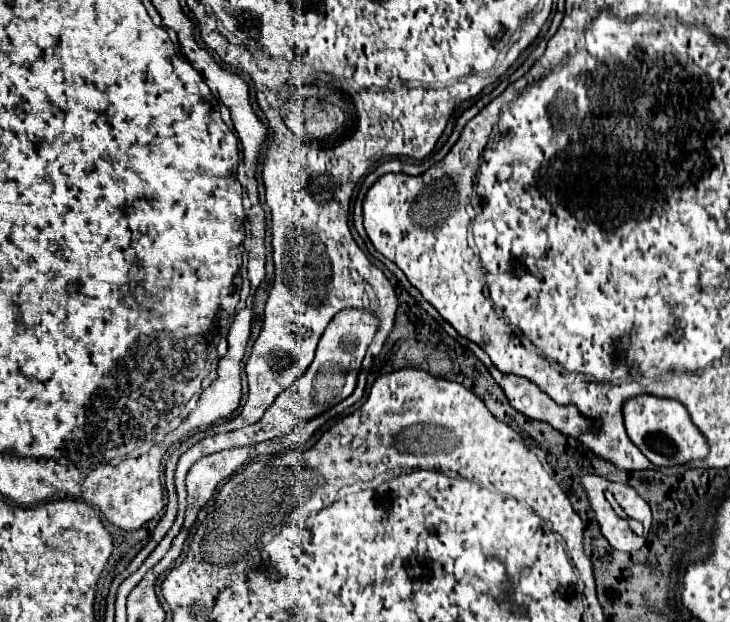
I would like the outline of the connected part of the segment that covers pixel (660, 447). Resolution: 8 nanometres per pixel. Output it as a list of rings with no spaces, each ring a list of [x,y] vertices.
[[[638,395],[624,403],[624,423],[630,441],[654,463],[654,465],[680,465],[692,459],[704,459],[708,455],[706,439],[700,435],[696,425],[690,421],[688,411],[674,399],[662,399],[654,395]]]

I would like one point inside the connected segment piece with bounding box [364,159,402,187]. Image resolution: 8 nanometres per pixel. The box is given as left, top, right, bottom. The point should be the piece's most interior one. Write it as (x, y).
(394, 166)

